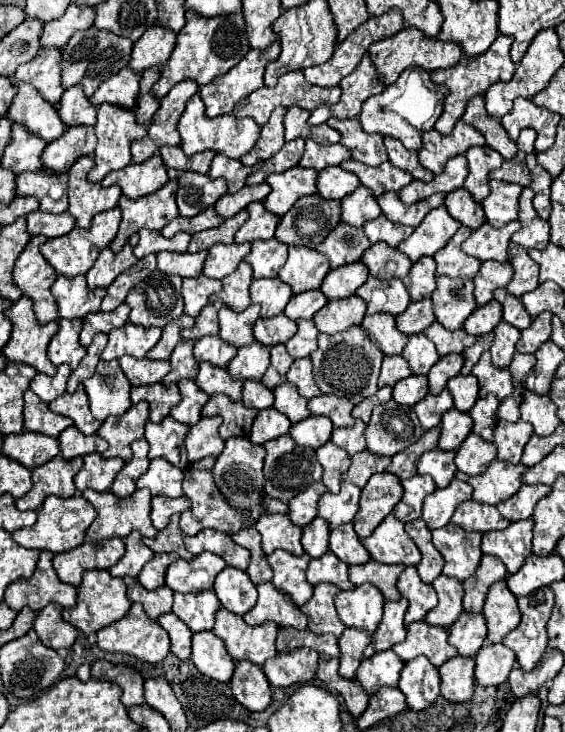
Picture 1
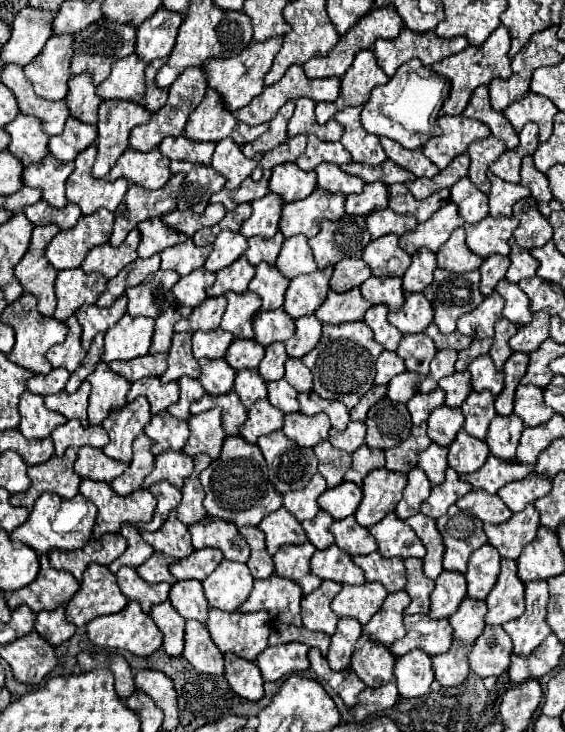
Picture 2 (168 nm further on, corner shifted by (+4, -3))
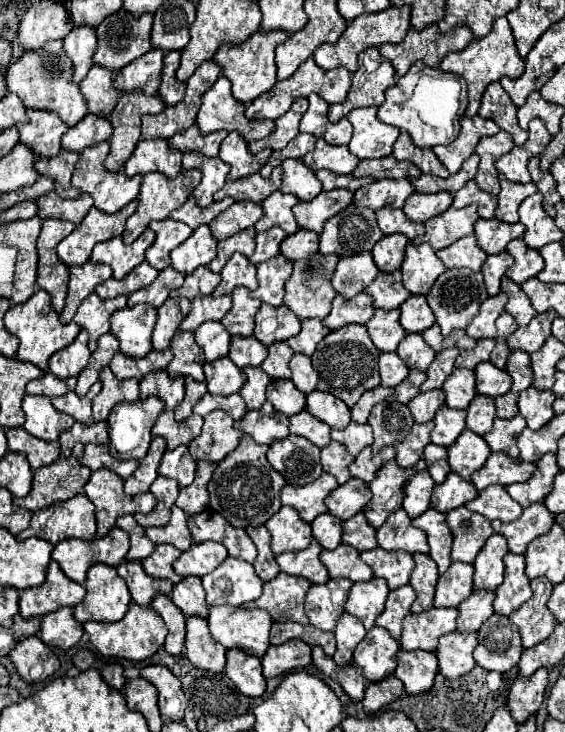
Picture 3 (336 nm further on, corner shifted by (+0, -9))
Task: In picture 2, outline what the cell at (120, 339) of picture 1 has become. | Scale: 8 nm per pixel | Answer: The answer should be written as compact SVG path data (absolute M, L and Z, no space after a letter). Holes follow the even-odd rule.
M125 313L121 321L117 321L105 333L105 353L103 361L109 363L113 359L135 359L149 353L151 337L153 337L153 319L151 317L131 317Z

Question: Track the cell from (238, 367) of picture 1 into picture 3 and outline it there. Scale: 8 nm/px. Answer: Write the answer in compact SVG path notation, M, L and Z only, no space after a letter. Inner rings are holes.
M231 337L231 349L227 355L237 367L259 367L267 357L267 347L263 347L255 337Z

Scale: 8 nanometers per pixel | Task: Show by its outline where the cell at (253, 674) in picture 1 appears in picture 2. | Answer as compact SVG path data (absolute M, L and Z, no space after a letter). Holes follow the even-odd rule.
M235 653L225 655L225 677L235 693L243 695L249 701L263 697L263 677L259 667L253 661L243 661Z

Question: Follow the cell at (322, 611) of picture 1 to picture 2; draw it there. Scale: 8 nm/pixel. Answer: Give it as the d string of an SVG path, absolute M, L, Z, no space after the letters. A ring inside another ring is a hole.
M323 581L319 589L315 589L309 595L303 595L301 617L303 617L303 625L307 629L323 631L327 635L335 633L339 617L331 611L331 601L341 591L341 587L343 587L341 583Z

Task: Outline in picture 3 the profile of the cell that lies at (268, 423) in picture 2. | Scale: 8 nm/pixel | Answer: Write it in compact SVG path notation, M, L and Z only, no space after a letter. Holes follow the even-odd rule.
M265 401L261 409L247 411L245 417L235 423L235 429L245 435L251 435L257 443L269 445L275 439L283 439L289 435L289 419L275 411L269 401Z

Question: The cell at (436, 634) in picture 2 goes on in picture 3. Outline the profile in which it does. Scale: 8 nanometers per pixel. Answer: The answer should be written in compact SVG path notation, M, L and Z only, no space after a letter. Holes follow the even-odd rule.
M437 609L425 613L409 613L403 621L403 637L399 641L403 651L437 651L437 639L457 629L457 609Z

